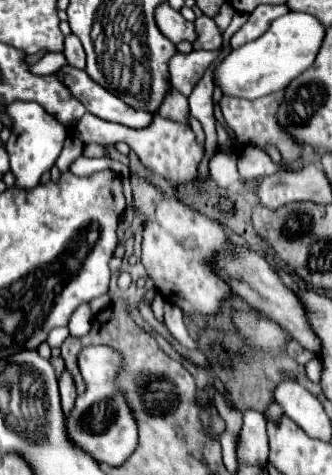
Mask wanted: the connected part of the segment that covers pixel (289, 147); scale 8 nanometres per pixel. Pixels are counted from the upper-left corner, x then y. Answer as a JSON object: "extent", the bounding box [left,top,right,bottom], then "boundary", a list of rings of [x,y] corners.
{"extent":[220,92,302,162],"boundary":[[[282,92],[270,94],[270,96],[260,98],[260,100],[242,100],[242,98],[226,98],[224,96],[220,100],[220,108],[222,108],[224,120],[230,124],[230,128],[236,132],[236,136],[242,144],[252,144],[252,146],[258,146],[258,148],[264,148],[264,144],[274,144],[280,150],[282,160],[286,162],[286,160],[300,158],[302,146],[298,146],[286,132],[280,130],[276,118],[274,118],[280,102],[282,102]]]}

